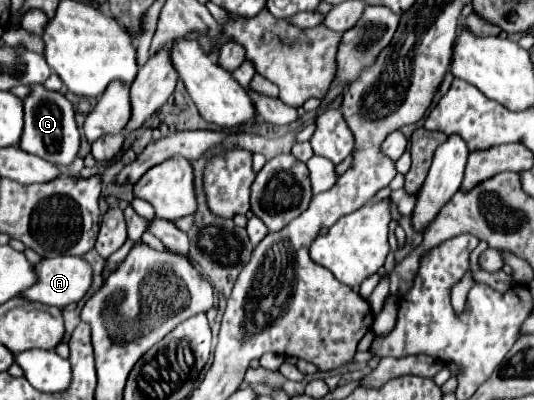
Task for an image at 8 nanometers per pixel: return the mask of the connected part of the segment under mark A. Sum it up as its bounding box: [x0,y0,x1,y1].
[21,256,91,306]

